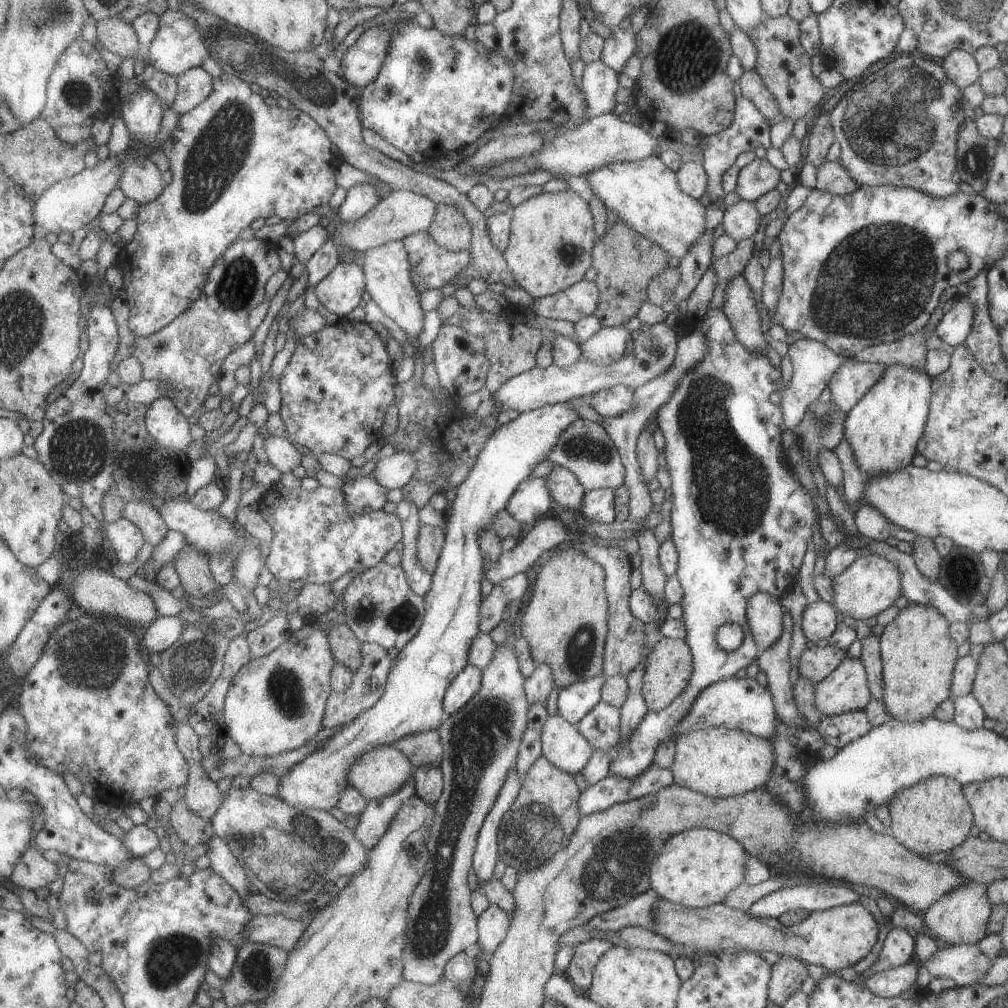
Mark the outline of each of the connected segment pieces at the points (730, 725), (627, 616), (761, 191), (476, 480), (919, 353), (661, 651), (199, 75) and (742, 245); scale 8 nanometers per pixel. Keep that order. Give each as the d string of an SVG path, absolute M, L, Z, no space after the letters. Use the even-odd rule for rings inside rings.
M721 679L710 684L703 689L690 707L684 718L672 728L671 735L667 742L663 741L657 745L652 760L655 766L662 769L669 769L674 761L674 740L677 734L687 732L687 730L697 730L697 728L725 727L727 729L739 729L746 733L754 734L755 737L764 739L771 738L773 727L776 724L777 716L774 709L773 699L766 689L762 679Z
M588 542L581 545L584 555L601 566L604 572L604 589L608 602L608 619L606 620L608 631L604 640L604 675L625 677L641 662L644 652L644 624L631 614L628 605L632 591L629 585L629 574L633 570L629 563L629 555L619 547L590 545Z
M755 157L738 170L734 192L744 201L755 202L779 184L779 172L765 158Z
M566 402L543 405L519 413L515 420L507 424L497 425L493 434L490 434L476 456L472 472L456 488L455 498L445 513L447 531L444 533L444 546L440 550L440 560L437 561L436 569L432 574L430 589L422 596L424 598L423 624L417 636L404 649L401 649L394 659L383 698L351 723L347 723L340 731L334 733L322 747L313 751L313 754L293 767L285 776L280 777L278 794L280 799L296 807L337 811L342 794L350 786L351 769L365 753L378 746L393 745L409 735L439 729L445 717L443 707L445 689L468 664L469 649L476 634L480 632L479 609L483 597L480 591L483 580L483 557L481 558L478 542L480 532L491 528L494 514L505 508L516 486L522 480L529 478L531 469L539 461L545 460L545 455L557 442L559 433L563 432L565 427L576 418L579 417L567 406Z
M925 328L904 336L898 341L865 347L851 358L856 363L877 363L885 365L901 365L918 372L924 371L926 361L926 340L932 335Z
M660 636L645 658L641 694L648 711L663 710L690 680L692 656L685 639L672 639Z
M195 67L182 74L178 87L180 91L171 108L184 115L211 96L214 77L205 68Z
M751 238L740 240L736 243L735 249L721 256L720 258L711 258L711 266L716 272L716 287L714 288L713 296L710 300L710 306L719 308L722 306L724 299L724 290L727 286L727 283L737 275L743 273L743 269L749 258L753 256L753 247L755 244Z

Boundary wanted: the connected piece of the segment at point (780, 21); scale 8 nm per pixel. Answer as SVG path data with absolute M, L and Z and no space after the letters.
M789 15L764 16L753 30L746 32L757 51L754 71L762 78L766 89L773 95L783 118L797 120L805 114L814 116L814 106L819 105L823 87L810 67L810 56L803 50L799 40L798 22Z

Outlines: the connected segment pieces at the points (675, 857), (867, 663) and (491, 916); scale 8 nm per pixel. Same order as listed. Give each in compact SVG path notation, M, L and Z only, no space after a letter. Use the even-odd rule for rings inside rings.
M695 827L670 836L660 848L658 855L648 870L650 888L662 899L671 903L679 903L694 909L705 908L723 903L731 890L737 888L743 880L745 849L740 842L722 832Z
M869 633L860 643L862 644L860 659L866 672L870 695L881 702L884 692L882 689L882 660L878 638Z
M496 904L489 906L477 917L476 927L479 934L478 948L483 958L491 958L493 951L503 942L510 918Z

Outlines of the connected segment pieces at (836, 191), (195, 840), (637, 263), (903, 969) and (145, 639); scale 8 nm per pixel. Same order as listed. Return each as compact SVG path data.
M824 160L816 168L815 189L832 195L846 195L853 192L857 185L845 167L841 163L837 163L836 160Z
M179 798L174 805L171 825L188 849L208 844L211 837L215 835L212 819L204 819L196 815L183 798Z
M621 220L609 225L603 237L595 239L591 266L596 270L593 282L597 285L599 300L592 314L599 319L602 327L621 326L635 316L646 301L645 288L649 279L667 267L669 258L670 254L657 243L637 234Z
M913 959L908 963L893 967L872 976L863 981L863 986L878 997L897 997L904 990L909 990L915 984L919 960Z
M160 616L153 626L142 634L141 652L146 657L149 653L165 652L168 647L173 646L184 633L186 625L179 616Z

